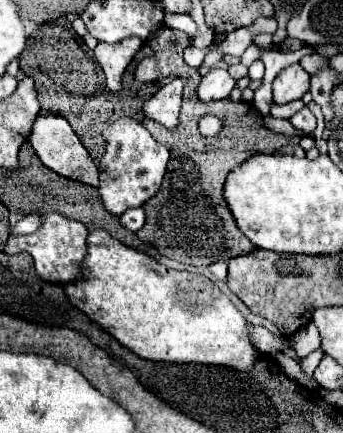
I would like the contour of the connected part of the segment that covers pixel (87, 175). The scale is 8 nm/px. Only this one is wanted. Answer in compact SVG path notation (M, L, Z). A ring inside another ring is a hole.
M53 113L39 115L35 119L35 123L33 123L33 129L31 129L31 135L29 135L29 143L33 145L35 153L43 161L43 165L49 167L49 169L53 169L61 177L75 179L75 181L87 183L91 187L99 185L99 179L97 179L99 173L97 173L97 167L95 167L91 155L87 153L87 149L83 147L83 143L79 141L79 137L75 135L75 131L67 123L67 119L63 119L61 115L53 115Z

